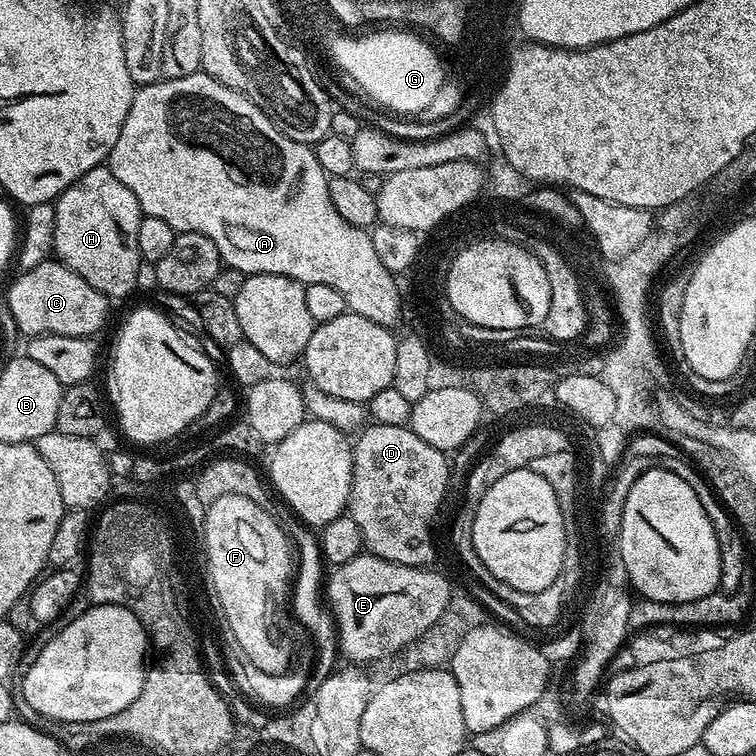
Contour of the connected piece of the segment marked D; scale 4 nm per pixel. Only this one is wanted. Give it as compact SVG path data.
M369 423L358 433L352 444L352 485L346 512L358 522L364 547L371 555L415 568L426 568L433 563L436 548L432 545L431 524L448 492L448 460L445 453L430 446L430 442L422 442L408 426Z

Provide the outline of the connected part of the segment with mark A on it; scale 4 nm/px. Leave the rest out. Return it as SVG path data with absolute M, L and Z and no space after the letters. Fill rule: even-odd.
M202 70L186 78L173 80L161 78L154 84L139 85L132 99L130 114L126 114L126 122L122 122L122 134L118 134L118 142L114 142L114 150L108 155L106 166L112 171L114 178L118 178L118 182L122 182L122 186L126 186L126 190L130 190L134 198L138 198L138 206L143 215L162 218L162 222L170 222L170 226L178 234L181 232L206 234L206 238L210 238L214 246L218 246L221 261L227 267L229 264L234 271L240 272L239 274L244 276L282 274L294 278L303 285L322 282L325 286L334 286L334 290L342 293L342 298L346 298L348 303L349 312L358 314L362 318L370 318L370 322L378 322L383 328L395 329L396 323L402 320L402 299L396 288L396 276L390 270L386 270L386 266L382 266L378 253L374 251L371 235L365 229L346 222L341 214L338 214L328 189L330 177L322 170L315 151L307 144L299 144L286 138L286 134L282 134L282 130L278 130L278 126L274 126L270 118L262 114L258 106L254 106L254 102L250 102L240 92L230 90L230 86L222 86L222 82L210 78Z

